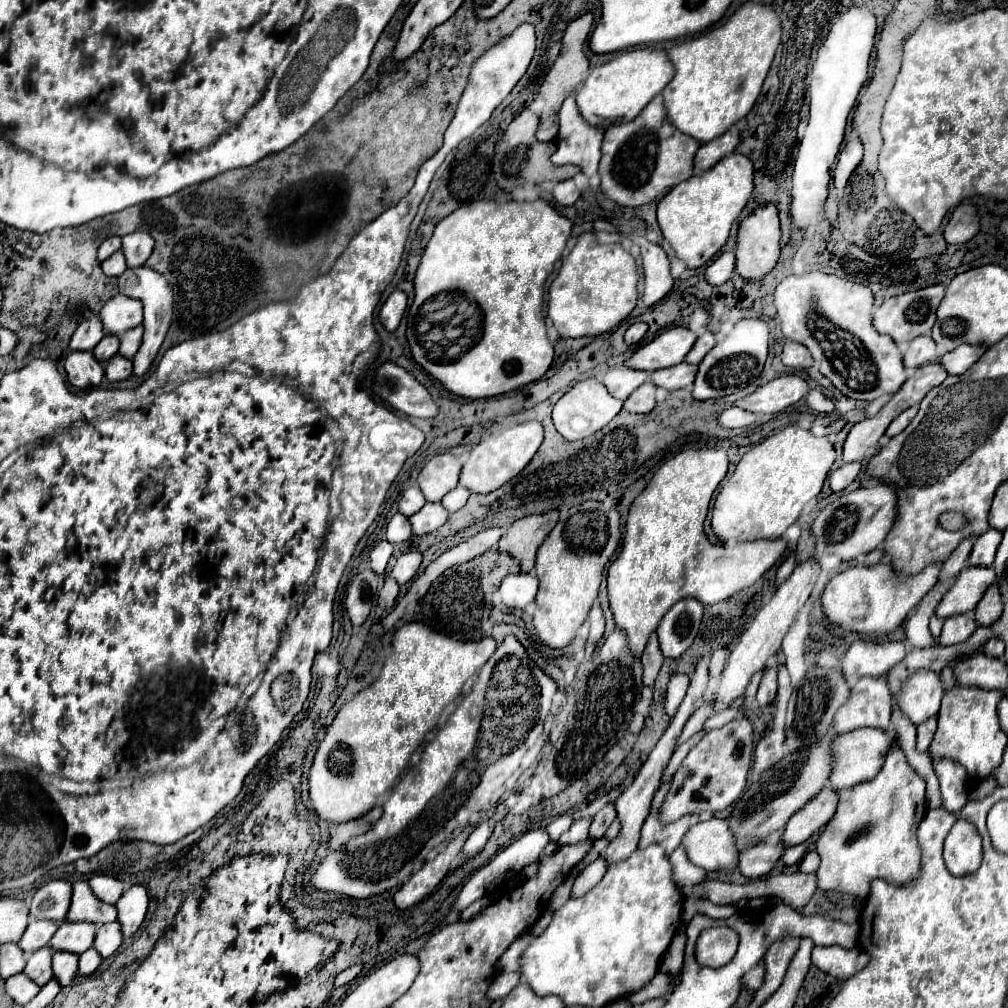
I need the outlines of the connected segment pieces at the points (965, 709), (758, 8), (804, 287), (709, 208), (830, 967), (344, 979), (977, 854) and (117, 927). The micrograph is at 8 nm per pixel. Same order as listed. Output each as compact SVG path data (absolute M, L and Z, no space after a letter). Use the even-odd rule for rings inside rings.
M963 686L947 692L941 702L941 718L929 752L933 756L945 756L961 762L967 774L973 778L987 778L1001 762L1001 754L1007 742L1007 734L1001 732L1001 726L997 722L997 698L1003 696L1005 692ZM953 714L957 714L957 718L953 718Z
M747 2L723 26L675 44L669 50L675 76L661 92L665 118L701 144L725 134L753 108L779 42L779 16L765 4Z
M823 272L789 276L775 290L775 308L783 336L805 344L813 354L819 372L845 396L875 400L881 394L897 392L907 380L897 344L873 328L873 294L867 286Z
M729 154L707 172L677 184L657 206L657 220L665 240L689 268L709 262L727 242L731 224L739 218L753 192L753 164L743 154Z
M841 946L813 948L813 964L837 980L851 978L865 966L867 960L869 956L859 948L853 948L853 950L847 950Z
M351 966L351 968L343 970L341 974L337 974L337 978L335 978L335 984L337 984L337 986L349 984L349 982L353 982L353 980L357 978L357 974L359 974L359 972L361 972L361 966Z
M959 818L949 836L945 838L945 864L955 876L971 874L981 864L983 850L981 850L981 836L977 828L969 822Z
M109 922L109 924L101 924L97 934L95 934L95 948L103 958L109 958L117 952L117 948L123 942L123 932L121 932L121 924Z

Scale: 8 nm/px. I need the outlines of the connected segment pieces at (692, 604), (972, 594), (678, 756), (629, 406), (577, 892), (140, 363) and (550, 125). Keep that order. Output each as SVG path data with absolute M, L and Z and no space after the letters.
M695 598L679 600L657 628L659 648L665 658L679 658L695 640L701 624L701 602Z
M969 566L959 572L953 586L945 592L941 598L935 616L937 618L949 618L955 614L971 612L973 606L981 600L981 594L991 586L995 580L993 568L981 568L981 566Z
M701 730L701 732L697 732L693 738L689 738L683 746L679 746L675 752L673 752L673 756L671 756L671 760L669 760L669 764L667 764L667 768L665 768L665 772L663 772L663 778L661 778L661 782L665 782L665 780L669 780L669 778L673 778L673 774L675 774L675 770L677 770L677 766L683 762L683 758L689 754L689 750L705 736L707 732L705 730Z
M645 382L643 386L639 386L639 388L623 402L623 408L629 410L629 412L633 412L633 414L643 414L643 412L653 410L653 406L655 406L655 390L657 390L655 384Z
M599 856L597 860L593 860L577 878L573 884L573 896L581 896L585 892L589 892L605 874L607 870L607 860L603 856Z
M139 266L139 268L127 268L119 278L119 292L129 296L129 298L137 298L143 302L143 342L141 348L137 350L135 358L133 358L133 376L141 378L147 374L153 358L157 356L157 350L165 338L165 332L169 328L171 322L171 308L173 308L173 290L169 290L169 284L165 282L165 278L161 278L161 274L157 274L155 270L147 268L147 266Z
M585 14L585 16L577 18L577 20L573 20L573 22L567 26L567 30L565 30L565 36L563 36L563 40L561 40L561 54L557 56L555 64L553 64L551 70L547 72L547 76L545 76L543 84L541 84L541 90L539 90L539 94L541 94L543 100L545 100L545 108L543 108L541 116L539 116L541 122L539 122L539 128L537 128L537 132L535 132L535 140L537 140L537 142L549 142L549 140L553 140L553 138L557 136L557 110L561 108L561 102L563 102L563 100L583 82L583 78L585 78L585 72L587 72L587 68L589 68L589 62L587 62L587 58L585 58L585 54L583 54L583 44L585 44L585 40L587 40L587 36L589 36L591 24L593 24L593 16L591 16L591 14Z

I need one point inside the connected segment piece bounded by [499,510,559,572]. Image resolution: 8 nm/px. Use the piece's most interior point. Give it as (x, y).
(521, 539)

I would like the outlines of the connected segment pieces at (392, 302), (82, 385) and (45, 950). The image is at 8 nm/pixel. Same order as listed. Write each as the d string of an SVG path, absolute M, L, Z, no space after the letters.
M395 290L385 300L385 304L379 310L379 322L385 326L387 332L395 332L397 330L397 326L399 326L399 322L403 318L405 308L407 308L407 296L401 290Z
M71 352L65 360L67 380L79 390L97 388L103 380L103 368L91 352Z
M43 946L41 950L33 952L27 958L27 966L25 966L25 974L37 982L39 986L47 984L53 978L53 968L51 968L51 956L53 956L53 948L51 946Z

